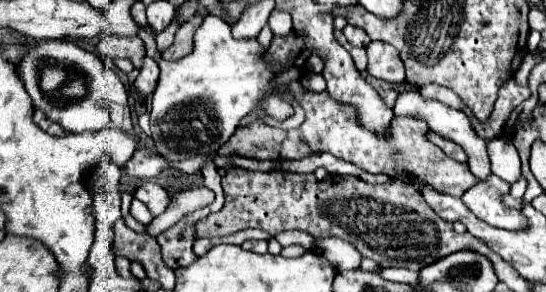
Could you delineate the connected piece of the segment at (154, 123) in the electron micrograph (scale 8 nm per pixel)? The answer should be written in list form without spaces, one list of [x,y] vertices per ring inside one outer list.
[[[206,16],[194,34],[194,50],[176,60],[166,62],[160,60],[160,80],[158,88],[152,94],[152,112],[150,112],[150,128],[152,128],[152,142],[160,156],[168,162],[182,162],[192,156],[208,156],[214,154],[238,128],[242,116],[246,116],[258,102],[278,120],[284,120],[292,114],[290,104],[282,102],[278,94],[272,92],[272,76],[274,68],[262,62],[262,48],[258,42],[252,40],[234,40],[230,34],[230,24],[218,16]]]

